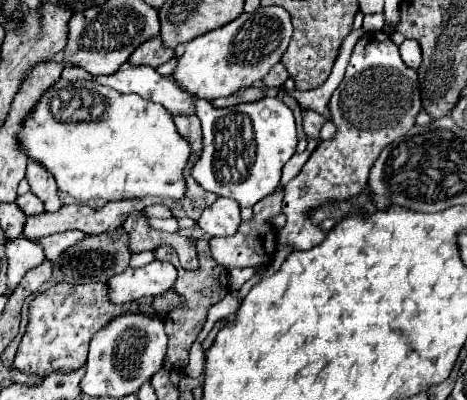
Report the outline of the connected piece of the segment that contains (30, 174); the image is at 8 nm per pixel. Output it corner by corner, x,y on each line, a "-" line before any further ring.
29,161
27,165
27,181
31,185
31,193
35,193
43,201
45,211
57,211
61,207
53,175
41,169
41,165
37,165
35,161

